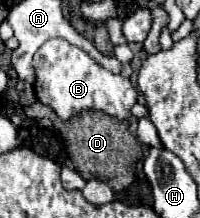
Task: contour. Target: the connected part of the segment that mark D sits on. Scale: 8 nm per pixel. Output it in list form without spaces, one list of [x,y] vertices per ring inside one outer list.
[[[39,101],[25,107],[25,115],[31,117],[31,119],[47,117],[47,119],[53,121],[55,129],[61,133],[61,137],[67,143],[67,153],[69,153],[75,169],[81,173],[83,179],[87,179],[87,181],[89,179],[99,179],[99,181],[105,181],[105,183],[111,181],[111,188],[115,192],[127,189],[134,182],[135,167],[133,165],[136,165],[144,154],[144,149],[141,143],[137,141],[137,137],[131,135],[137,129],[137,119],[135,117],[131,117],[129,121],[119,121],[119,125],[117,125],[117,119],[107,115],[107,113],[83,111],[77,117],[73,117],[69,121],[63,121],[61,117],[55,115],[55,111],[51,107],[41,105]]]

